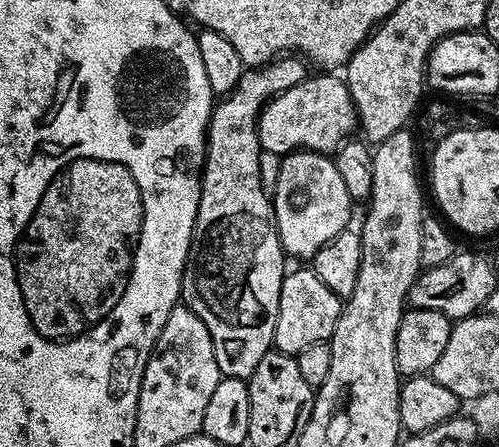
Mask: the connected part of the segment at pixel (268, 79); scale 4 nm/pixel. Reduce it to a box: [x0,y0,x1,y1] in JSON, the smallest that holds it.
[180,55,309,379]

